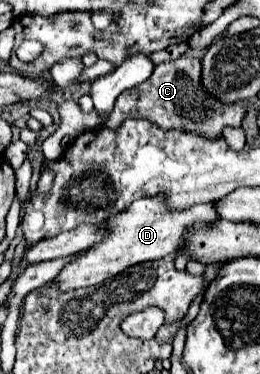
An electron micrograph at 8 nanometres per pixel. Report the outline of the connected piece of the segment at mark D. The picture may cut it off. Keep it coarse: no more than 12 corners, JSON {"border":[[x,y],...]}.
{"border":[[135,200],[107,236],[55,278],[59,292],[175,256],[187,226],[215,222],[213,204],[167,210]]}

